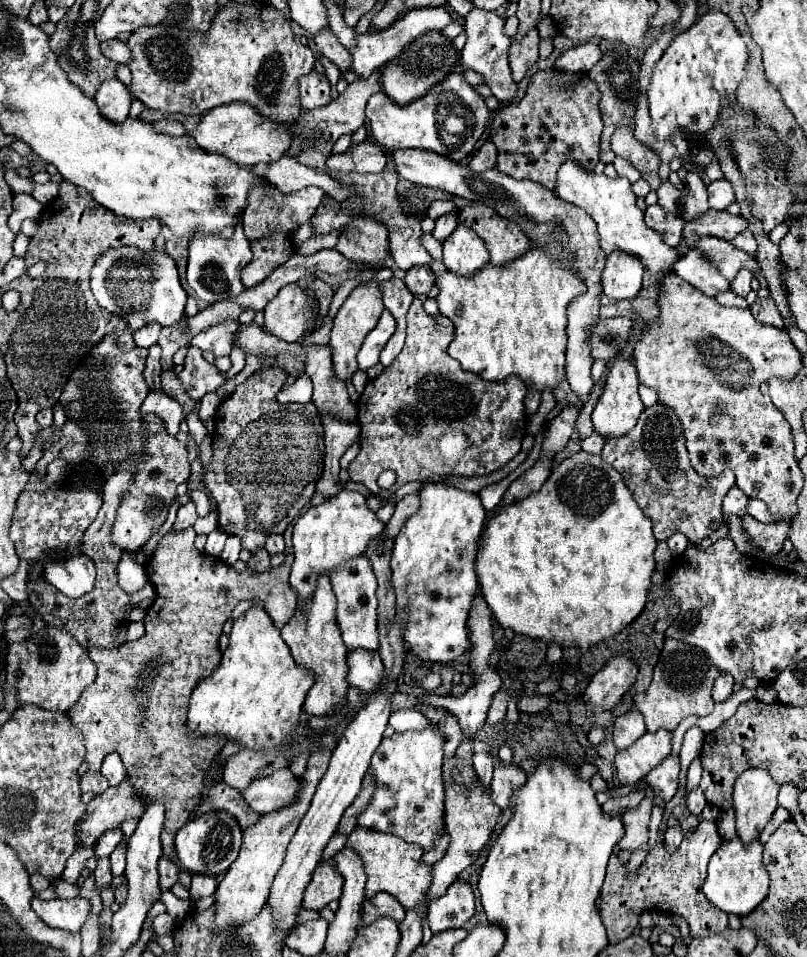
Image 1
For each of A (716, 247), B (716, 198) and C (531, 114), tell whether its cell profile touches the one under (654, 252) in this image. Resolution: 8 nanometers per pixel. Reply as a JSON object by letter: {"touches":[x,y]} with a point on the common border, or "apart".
{"A":"apart","B":"apart","C":{"touches":[565,160]}}

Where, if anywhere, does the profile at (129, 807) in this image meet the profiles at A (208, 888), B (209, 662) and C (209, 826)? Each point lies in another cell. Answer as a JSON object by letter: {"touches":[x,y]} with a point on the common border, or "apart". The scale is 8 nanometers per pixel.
{"A":"apart","B":{"touches":[136,788]},"C":"apart"}

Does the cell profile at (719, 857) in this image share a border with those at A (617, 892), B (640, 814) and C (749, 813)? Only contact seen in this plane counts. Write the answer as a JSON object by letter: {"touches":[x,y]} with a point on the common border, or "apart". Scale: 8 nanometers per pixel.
{"A":{"touches":[705,879]},"B":"apart","C":{"touches":[744,842]}}

